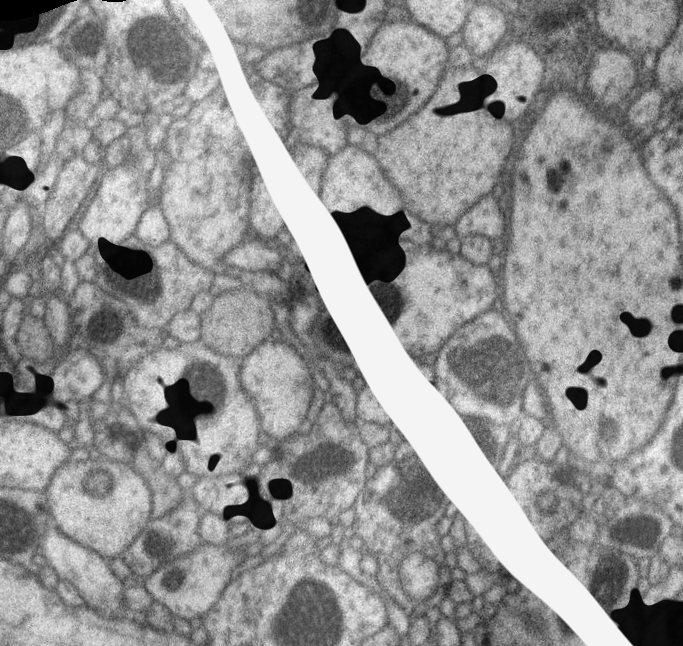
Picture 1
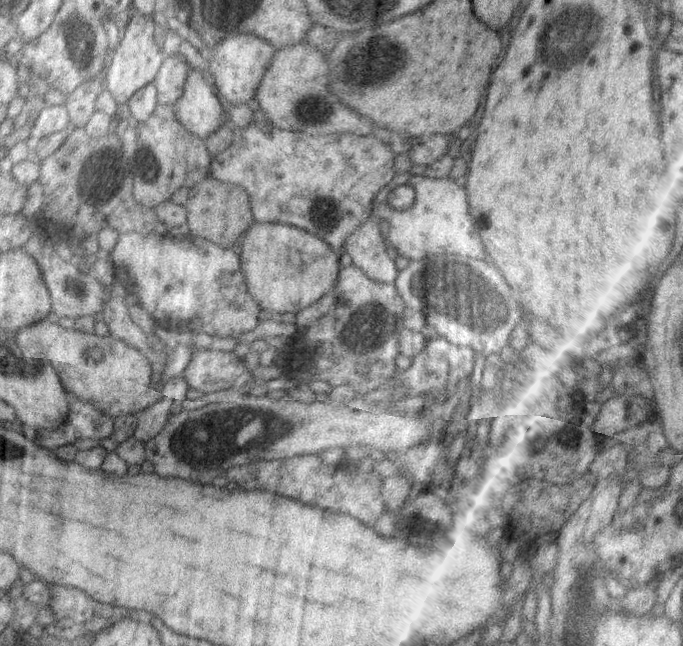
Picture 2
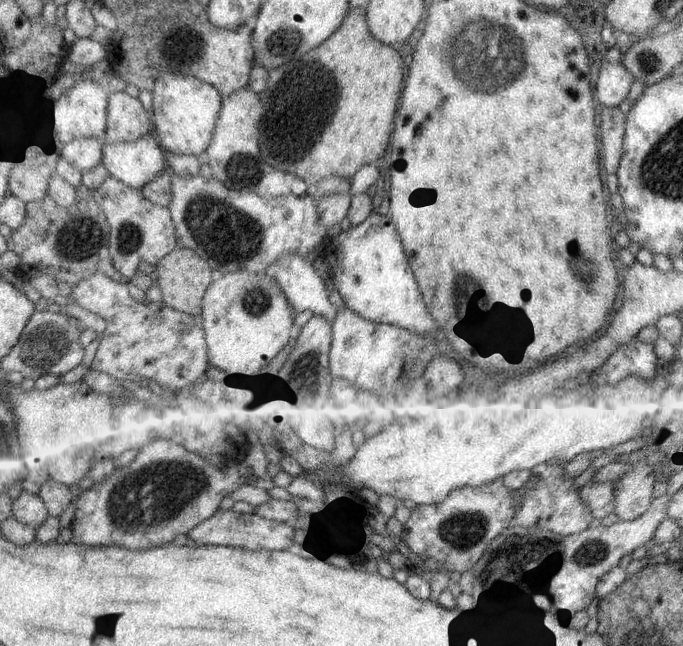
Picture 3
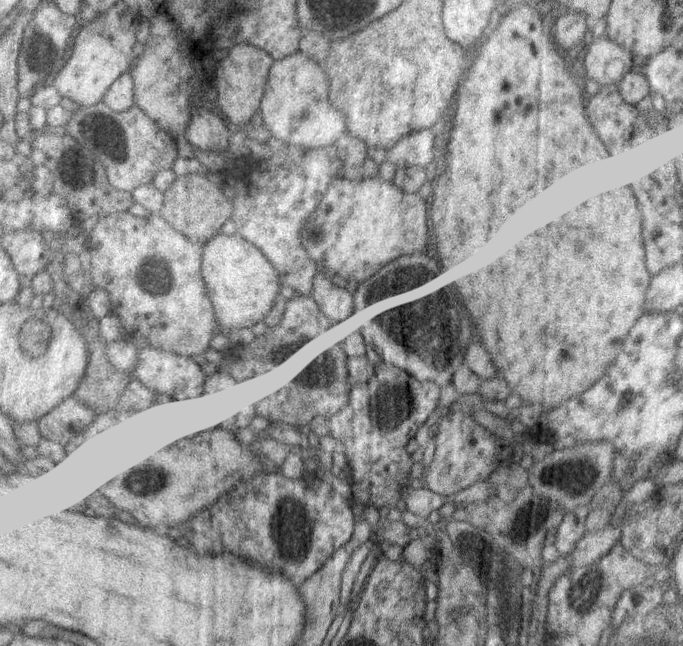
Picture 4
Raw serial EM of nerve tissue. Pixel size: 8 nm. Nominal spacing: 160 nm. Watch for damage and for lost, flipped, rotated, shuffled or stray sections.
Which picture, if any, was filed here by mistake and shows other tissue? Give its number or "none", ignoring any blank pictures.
none

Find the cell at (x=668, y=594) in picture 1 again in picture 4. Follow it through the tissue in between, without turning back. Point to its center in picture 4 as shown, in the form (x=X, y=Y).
(x=593, y=545)

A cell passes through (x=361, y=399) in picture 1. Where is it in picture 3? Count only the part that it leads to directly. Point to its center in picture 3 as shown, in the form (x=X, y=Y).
(x=304, y=290)

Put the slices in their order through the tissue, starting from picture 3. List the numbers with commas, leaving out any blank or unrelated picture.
3, 2, 4, 1

